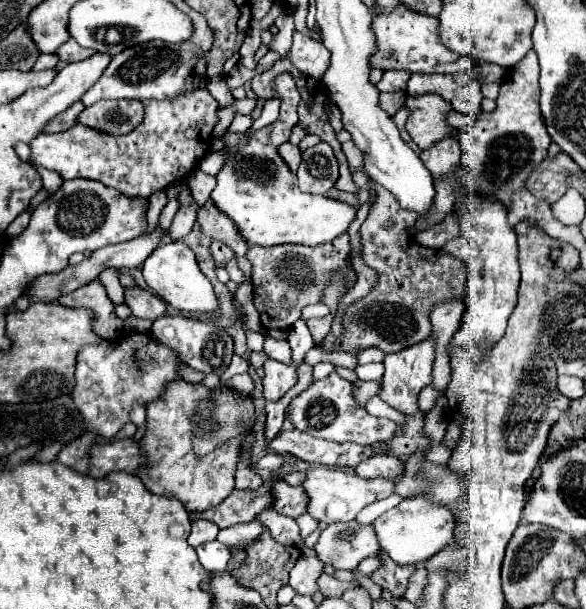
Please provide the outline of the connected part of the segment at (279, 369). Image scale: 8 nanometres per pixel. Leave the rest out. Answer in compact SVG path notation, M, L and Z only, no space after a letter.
M274 359L264 361L264 397L266 401L278 401L288 389L296 385L296 367L294 365L284 365Z

